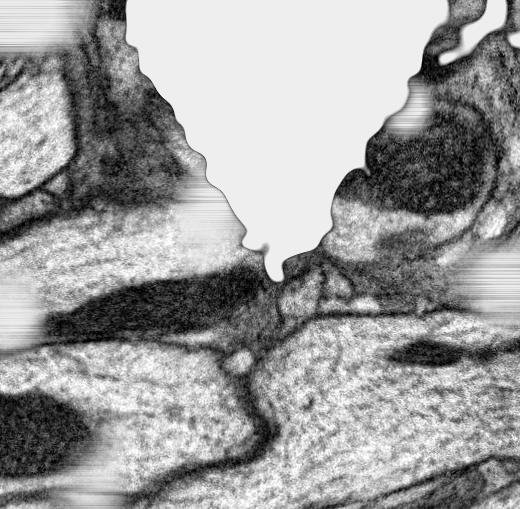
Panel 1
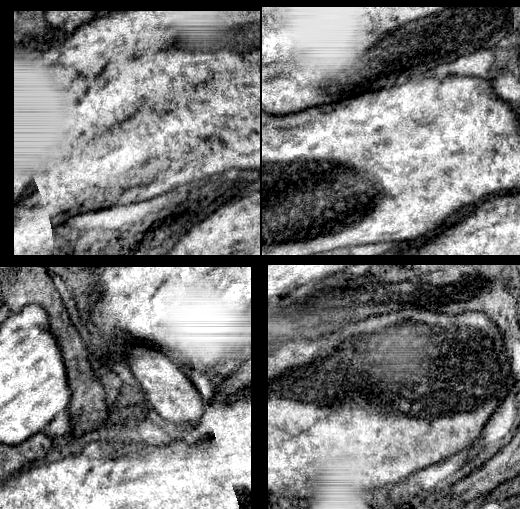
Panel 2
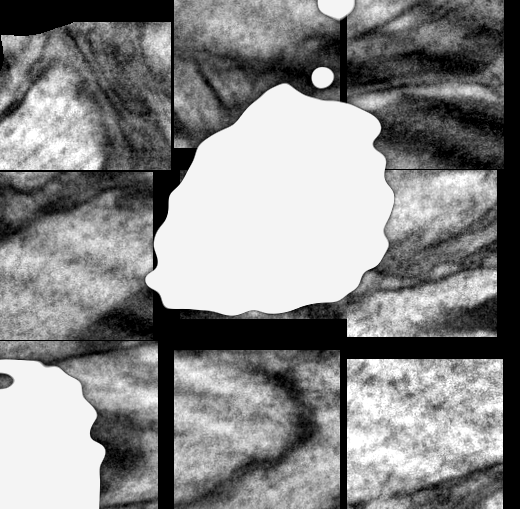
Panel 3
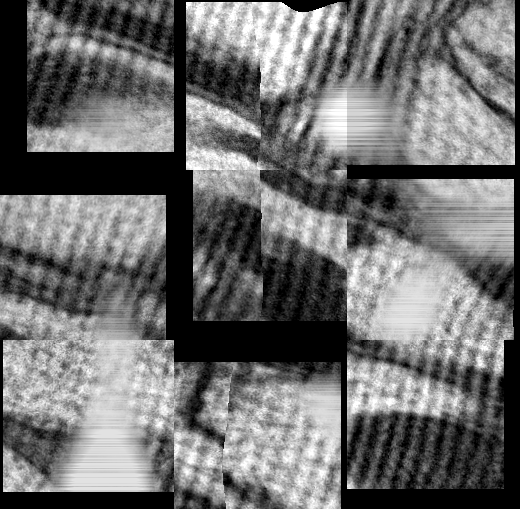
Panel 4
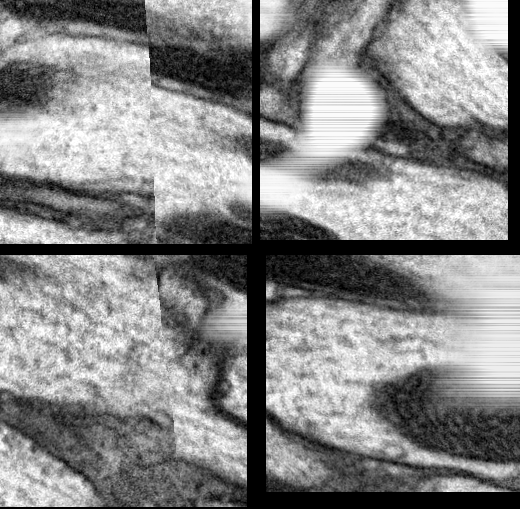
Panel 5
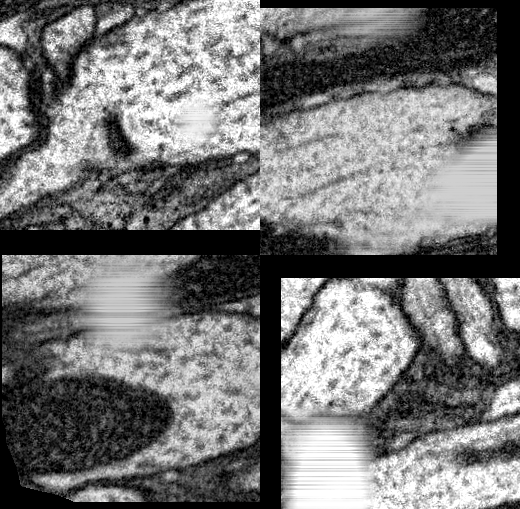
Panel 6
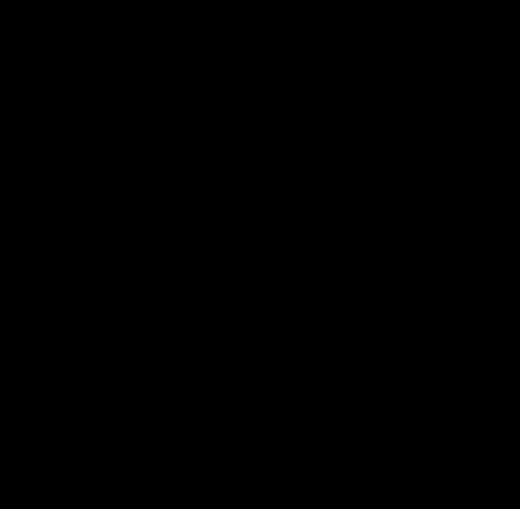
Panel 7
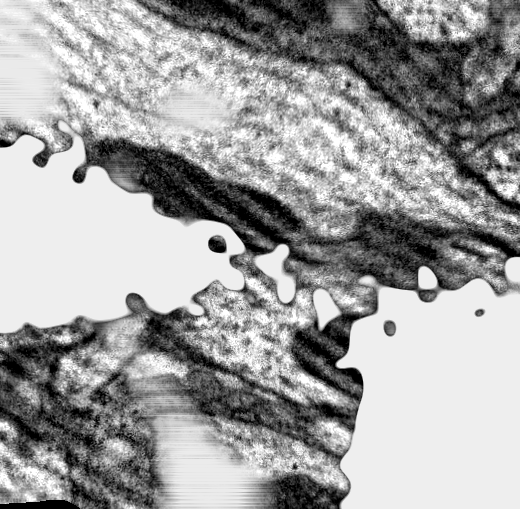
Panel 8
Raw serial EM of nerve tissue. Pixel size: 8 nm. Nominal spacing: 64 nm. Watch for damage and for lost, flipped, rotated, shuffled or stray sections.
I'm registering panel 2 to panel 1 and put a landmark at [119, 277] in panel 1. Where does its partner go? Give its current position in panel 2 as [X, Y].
[378, 22]

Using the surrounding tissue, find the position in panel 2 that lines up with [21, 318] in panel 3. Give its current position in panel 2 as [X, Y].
[279, 61]

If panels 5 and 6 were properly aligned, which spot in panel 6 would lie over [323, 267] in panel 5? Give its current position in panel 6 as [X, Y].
[202, 279]

